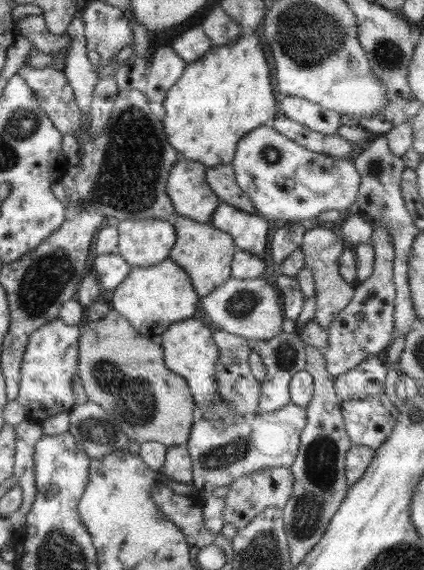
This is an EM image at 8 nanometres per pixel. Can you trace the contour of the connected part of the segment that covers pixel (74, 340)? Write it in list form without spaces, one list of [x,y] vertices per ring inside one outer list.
[[[56,318],[29,336],[21,362],[17,396],[28,420],[44,422],[58,412],[69,412],[74,406],[73,378],[78,370],[80,333],[80,325],[66,324],[61,318]]]

